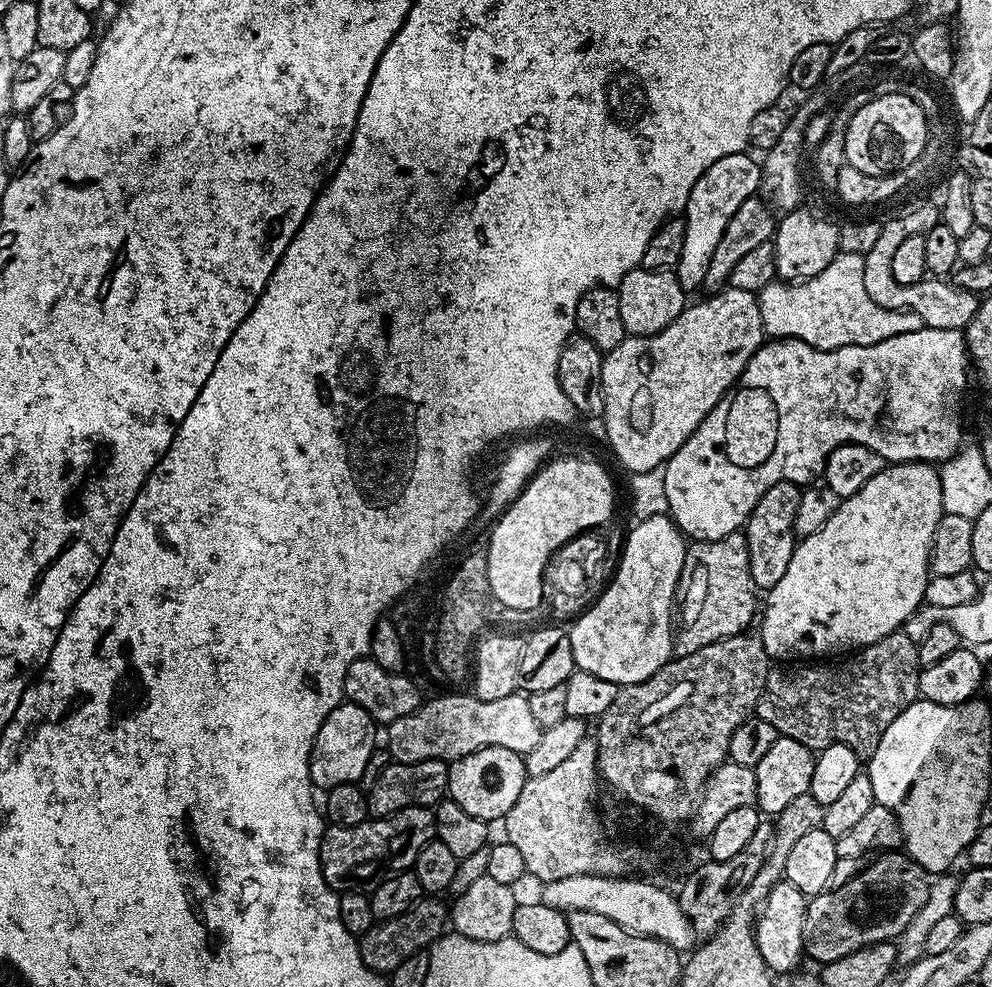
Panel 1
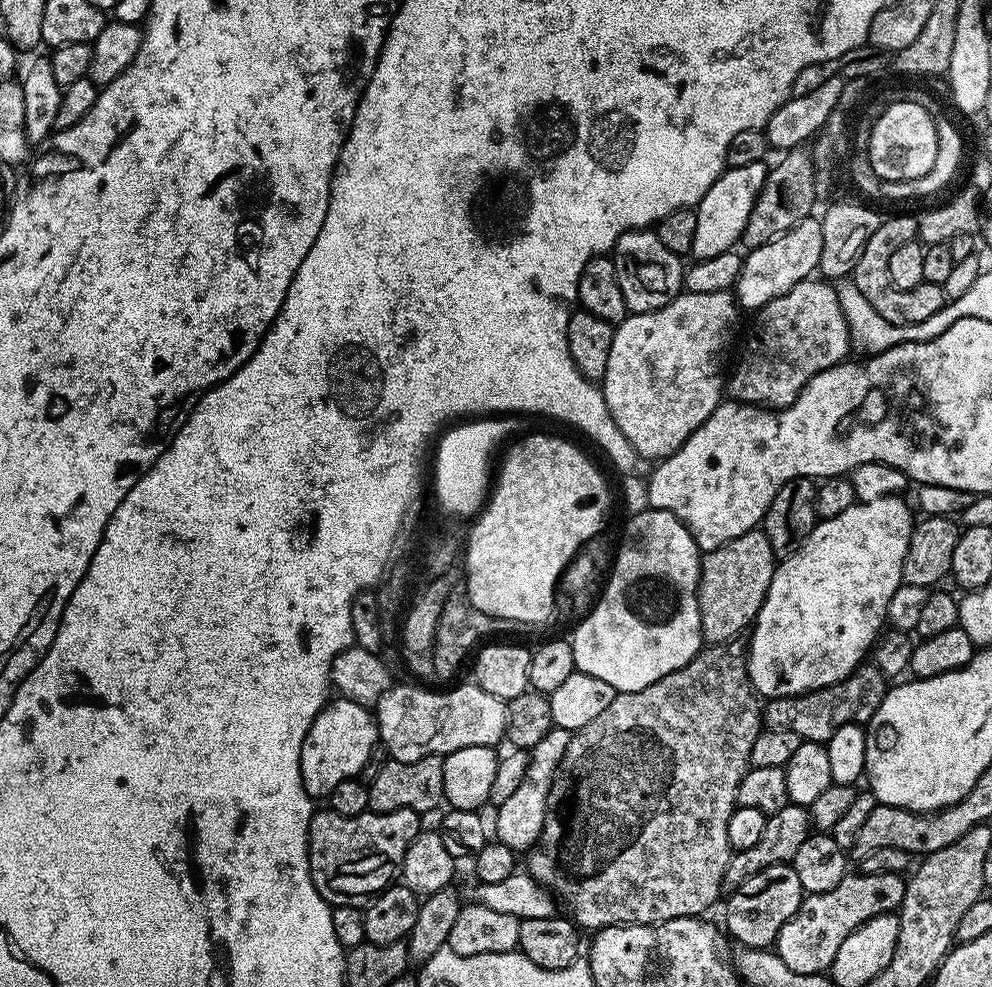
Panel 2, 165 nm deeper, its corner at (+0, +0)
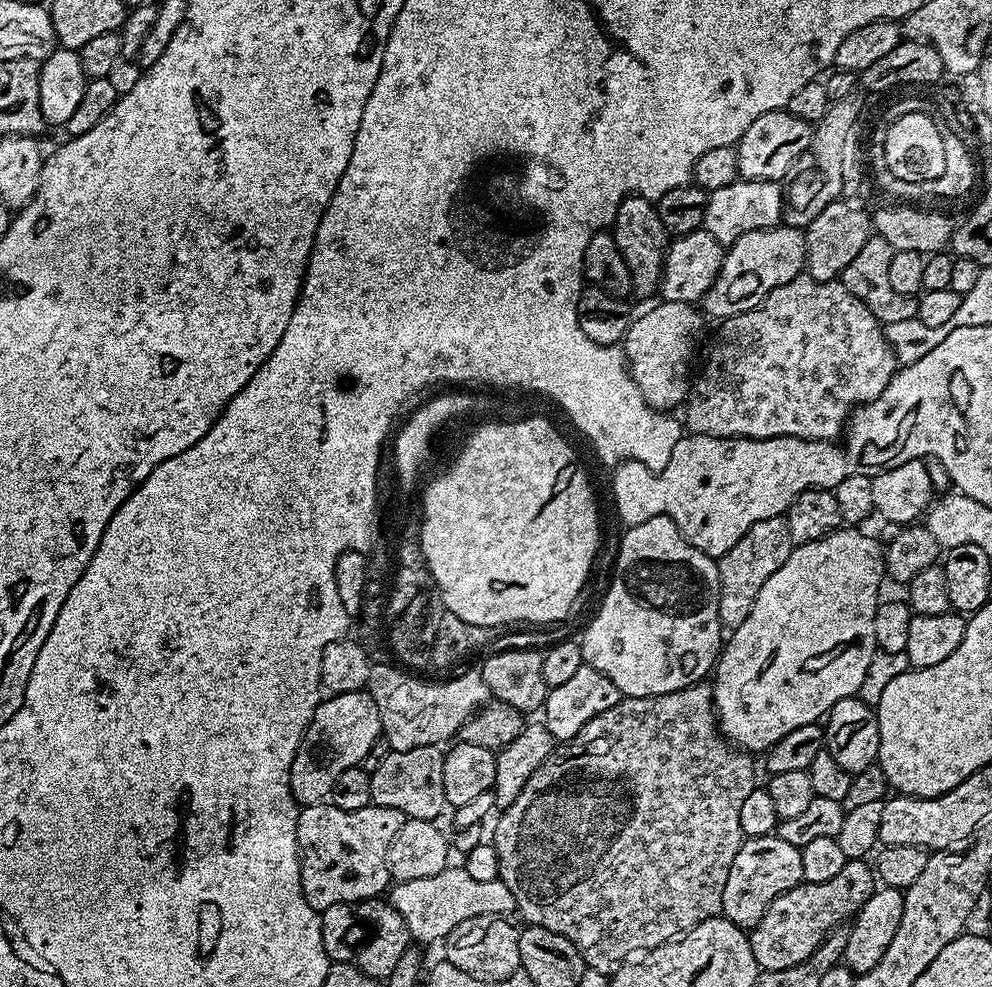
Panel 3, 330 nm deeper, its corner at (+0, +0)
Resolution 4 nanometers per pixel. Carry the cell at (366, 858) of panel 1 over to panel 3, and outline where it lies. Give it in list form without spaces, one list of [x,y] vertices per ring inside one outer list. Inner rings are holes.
[[[321,802],[319,804],[310,804],[299,809],[300,817],[296,823],[296,833],[298,834],[298,846],[300,847],[300,885],[304,891],[306,902],[317,910],[322,910],[326,906],[334,906],[335,904],[355,905],[362,900],[370,900],[381,895],[380,892],[389,887],[390,877],[388,875],[388,851],[390,850],[390,842],[394,842],[394,834],[398,834],[398,830],[402,830],[406,817],[398,810],[390,810],[383,808],[377,804],[372,804],[362,810],[338,810],[338,806],[334,806],[330,802]]]

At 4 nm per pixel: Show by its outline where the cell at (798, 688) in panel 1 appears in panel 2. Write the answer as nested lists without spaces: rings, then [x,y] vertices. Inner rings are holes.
[[[861,666],[834,686],[819,688],[801,696],[783,696],[767,701],[762,708],[762,720],[767,727],[778,730],[794,730],[801,741],[827,742],[838,730],[847,724],[867,725],[878,710],[886,691],[886,677],[875,666]]]

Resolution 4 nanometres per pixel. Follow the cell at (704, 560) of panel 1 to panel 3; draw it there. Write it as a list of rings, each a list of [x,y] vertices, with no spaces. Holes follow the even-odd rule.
[[[775,516],[769,520],[758,522],[726,550],[726,554],[719,557],[716,569],[718,570],[718,582],[720,593],[718,594],[718,618],[725,629],[731,630],[742,626],[746,622],[750,609],[754,607],[754,598],[758,598],[758,590],[790,558],[794,545],[790,538],[790,526],[784,516]]]

